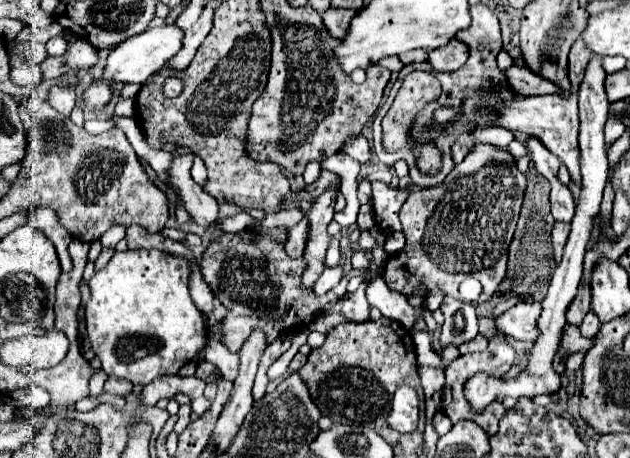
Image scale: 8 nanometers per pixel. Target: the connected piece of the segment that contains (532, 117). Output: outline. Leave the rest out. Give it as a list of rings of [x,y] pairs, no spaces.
[[[578,88],[570,90],[568,96],[554,92],[542,96],[518,96],[514,100],[498,100],[492,106],[486,106],[484,122],[488,126],[500,126],[512,132],[524,132],[538,138],[550,152],[554,152],[560,162],[564,162],[570,170],[570,176],[576,184],[580,184],[580,168],[578,168]]]

